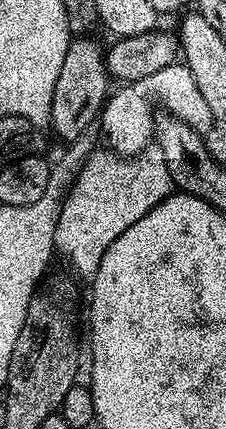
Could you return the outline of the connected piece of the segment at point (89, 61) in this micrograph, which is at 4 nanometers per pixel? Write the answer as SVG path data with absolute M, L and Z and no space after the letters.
M76 36L69 41L68 51L62 60L62 72L58 72L58 84L54 84L52 117L50 127L65 143L72 143L89 127L90 122L100 117L110 97L110 75L106 61L106 50L92 36Z

